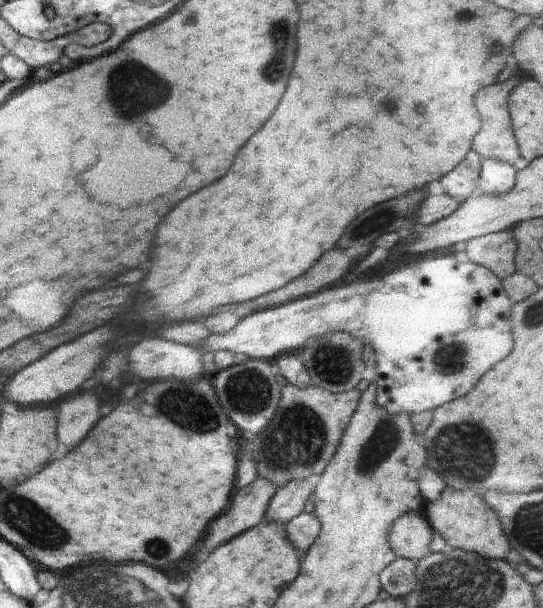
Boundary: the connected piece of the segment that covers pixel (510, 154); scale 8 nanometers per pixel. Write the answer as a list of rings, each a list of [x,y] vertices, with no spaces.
[[[520,75],[510,77],[508,81],[502,83],[494,83],[482,91],[478,91],[476,97],[476,109],[480,113],[480,121],[482,121],[482,129],[480,133],[474,137],[474,145],[472,149],[478,151],[482,157],[498,157],[498,159],[506,159],[510,163],[516,163],[516,167],[524,165],[524,159],[518,153],[518,145],[516,139],[512,135],[512,123],[510,123],[510,115],[508,115],[508,97],[512,93],[512,89],[520,83]]]

